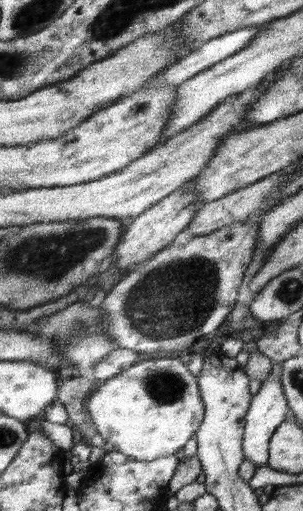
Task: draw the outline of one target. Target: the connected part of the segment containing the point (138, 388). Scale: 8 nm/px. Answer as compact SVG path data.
M182 356L178 358L156 358L156 360L141 360L128 371L104 380L104 384L92 392L92 400L87 400L87 409L99 435L113 444L114 450L132 456L136 460L146 462L161 456L176 455L190 438L197 434L206 415L206 406L200 400L199 384L196 378L184 366Z

